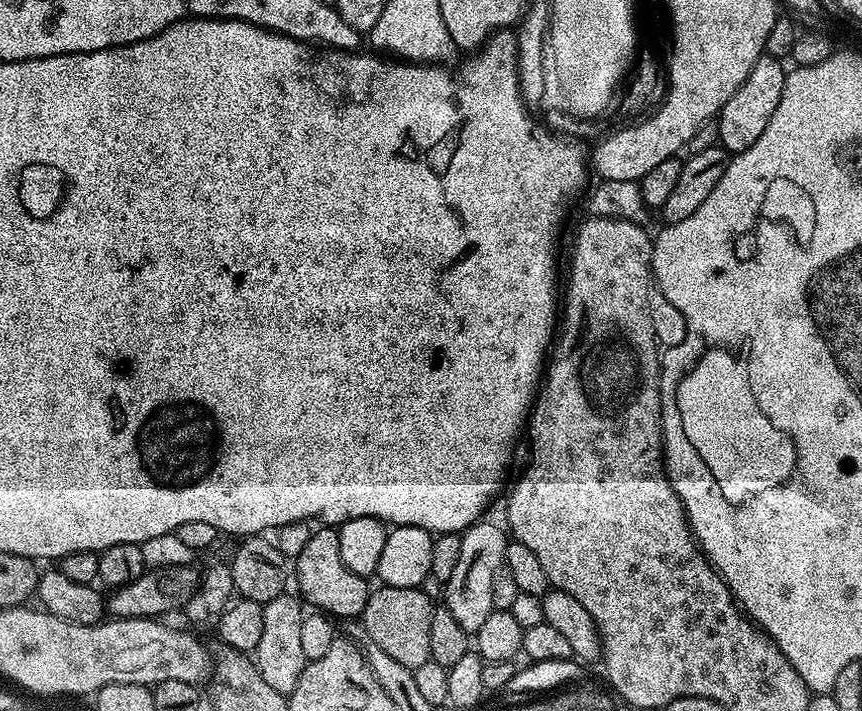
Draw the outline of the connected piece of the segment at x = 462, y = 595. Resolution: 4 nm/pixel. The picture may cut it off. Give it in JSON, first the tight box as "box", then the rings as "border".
{"box":[443,518,510,634],"border":[[[481,518],[471,524],[460,536],[462,551],[458,554],[458,566],[443,585],[443,607],[448,608],[450,614],[454,614],[458,626],[462,626],[462,630],[470,634],[482,630],[486,618],[490,618],[494,610],[494,573],[505,567],[504,555],[508,552],[508,544],[510,545],[509,533],[501,525],[500,528],[491,524],[488,518]]]}

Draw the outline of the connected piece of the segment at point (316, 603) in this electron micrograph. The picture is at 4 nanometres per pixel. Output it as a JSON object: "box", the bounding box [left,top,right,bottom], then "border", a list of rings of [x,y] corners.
{"box":[294,526,370,618],"border":[[[320,526],[313,531],[310,542],[306,542],[302,554],[298,554],[298,558],[294,561],[294,580],[300,583],[299,595],[305,601],[308,599],[313,609],[333,618],[363,617],[370,595],[369,581],[354,574],[354,570],[350,570],[346,562],[342,562],[342,553],[338,547],[338,531],[335,527]]]}

